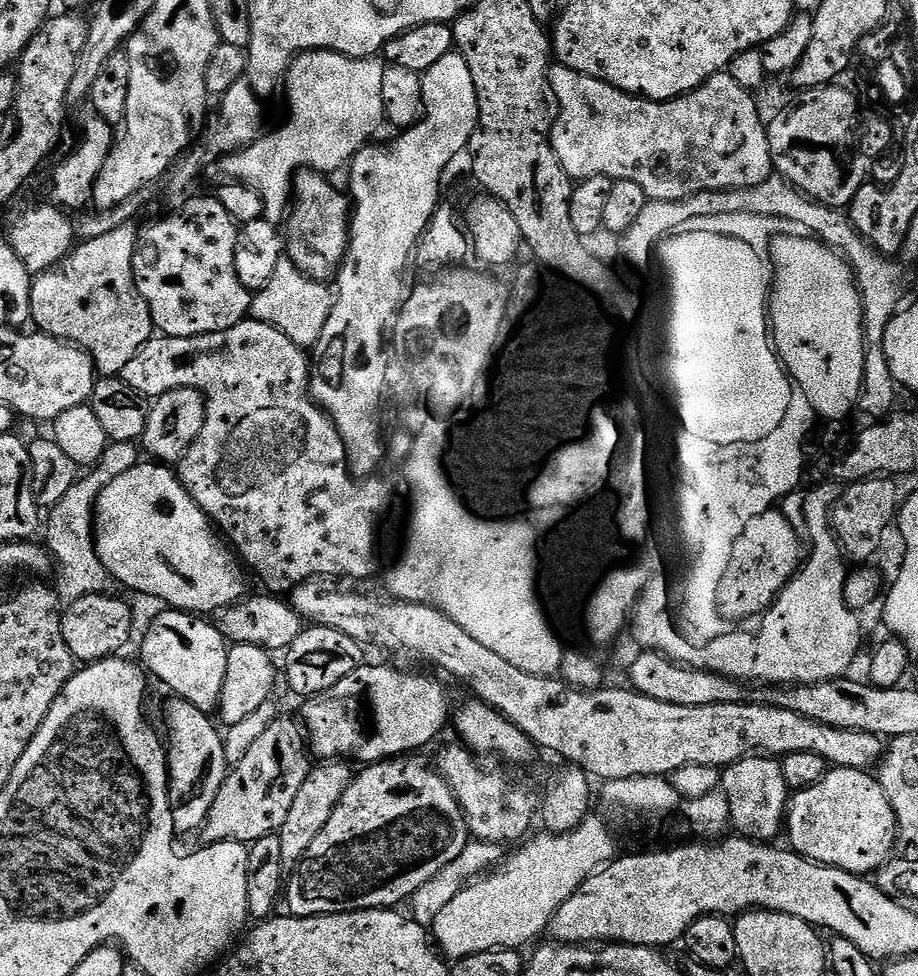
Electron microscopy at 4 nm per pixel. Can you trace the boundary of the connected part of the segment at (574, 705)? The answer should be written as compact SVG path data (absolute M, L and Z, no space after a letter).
M329 577L307 580L293 588L288 603L309 625L321 628L337 628L354 638L361 646L373 644L388 652L409 652L444 672L449 672L456 680L468 684L471 695L484 704L489 704L495 712L500 712L522 734L532 739L537 749L545 748L556 756L561 756L569 765L581 768L589 777L610 780L625 780L635 776L659 776L673 774L684 767L708 767L715 770L735 764L753 754L765 758L783 758L790 754L818 754L825 765L838 768L858 768L868 770L879 761L885 741L879 736L858 730L846 730L838 726L826 726L826 722L814 722L792 710L782 710L773 704L707 704L706 706L674 706L670 702L658 702L649 696L642 696L635 690L601 687L595 692L570 690L559 678L535 676L523 673L509 662L494 654L489 647L482 646L477 639L466 634L466 630L445 613L429 604L410 604L405 600L383 598L371 600L368 596L344 597Z

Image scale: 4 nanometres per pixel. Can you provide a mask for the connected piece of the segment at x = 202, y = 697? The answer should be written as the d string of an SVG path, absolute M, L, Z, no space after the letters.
M164 610L161 616L149 622L144 632L144 641L140 644L139 659L143 667L151 675L153 672L172 694L208 714L220 702L229 645L219 627L215 623L207 624L204 620L207 619L190 612Z

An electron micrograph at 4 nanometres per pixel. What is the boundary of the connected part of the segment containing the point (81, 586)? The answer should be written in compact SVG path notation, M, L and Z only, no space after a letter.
M113 441L109 443L107 450L105 450L100 463L93 465L87 472L89 472L85 478L84 475L79 477L74 486L67 490L66 494L57 502L46 518L44 531L46 530L46 541L44 541L45 547L49 551L49 555L52 556L56 565L56 575L58 574L58 586L55 585L55 592L59 601L65 605L74 603L80 597L101 595L107 591L108 575L110 575L109 569L102 566L101 559L96 554L96 546L94 539L94 509L97 497L100 496L102 490L106 488L118 476L118 474L124 474L126 470L130 470L136 464L141 463L142 452L135 443L118 443Z

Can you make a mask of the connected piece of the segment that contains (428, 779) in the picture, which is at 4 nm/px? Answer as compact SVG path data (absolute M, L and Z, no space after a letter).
M393 758L391 760L381 760L378 764L370 764L361 767L355 773L350 782L350 786L342 798L338 802L338 806L334 806L334 814L330 814L330 822L326 822L322 834L318 834L318 838L314 838L314 842L310 842L310 850L306 850L306 854L302 857L299 864L295 865L296 880L289 879L286 884L286 904L288 900L287 915L290 916L329 916L330 914L338 914L339 912L365 912L368 908L386 908L389 910L400 906L400 903L411 898L416 891L436 874L444 866L448 866L453 862L454 858L458 858L462 854L462 850L470 841L470 833L468 824L464 820L464 812L460 808L460 804L456 800L455 794L450 790L450 786L435 767L423 764L422 761L416 760L420 758Z

